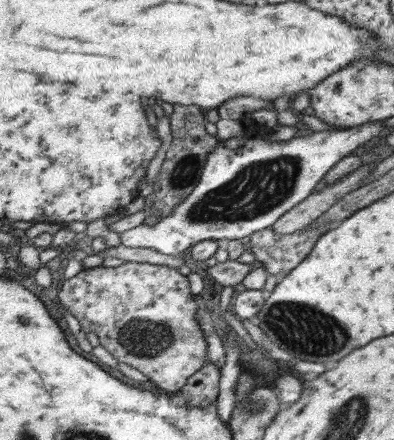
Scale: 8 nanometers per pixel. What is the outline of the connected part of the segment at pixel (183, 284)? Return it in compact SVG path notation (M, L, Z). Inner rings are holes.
M125 261L113 268L83 269L59 285L57 293L61 304L80 322L84 333L94 332L101 346L117 361L140 371L166 394L181 391L189 378L209 363L210 347L197 320L198 296L192 294L188 278L176 268Z

